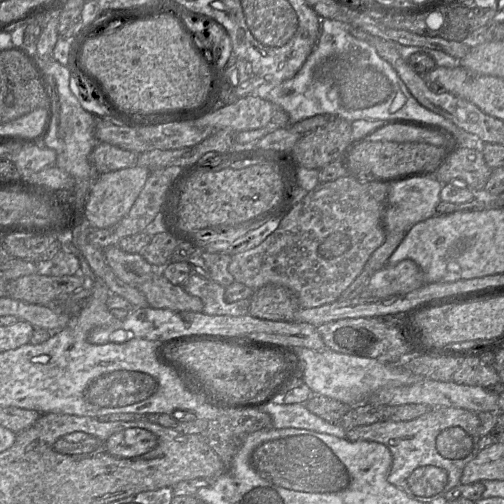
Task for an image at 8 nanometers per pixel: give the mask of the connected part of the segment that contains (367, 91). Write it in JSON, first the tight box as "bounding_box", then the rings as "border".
{"bounding_box":[254,19,479,147],"border":[[[323,19],[320,26],[320,38],[314,50],[308,56],[297,74],[278,85],[262,84],[255,89],[254,94],[277,106],[289,115],[289,124],[293,125],[303,119],[315,115],[331,115],[343,118],[349,122],[355,120],[386,120],[415,119],[426,123],[438,124],[456,137],[459,147],[479,146],[478,138],[456,126],[445,117],[422,106],[410,93],[394,68],[377,53],[376,49],[367,42],[349,33],[344,27],[352,26],[331,19]]]}

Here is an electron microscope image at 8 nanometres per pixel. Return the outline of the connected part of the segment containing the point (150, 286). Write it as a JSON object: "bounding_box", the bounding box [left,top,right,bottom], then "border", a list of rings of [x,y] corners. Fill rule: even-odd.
{"bounding_box":[138,271,203,312],"border":[[[155,271],[138,289],[149,307],[177,312],[203,312],[201,299],[188,294],[181,285],[169,282],[161,271]]]}

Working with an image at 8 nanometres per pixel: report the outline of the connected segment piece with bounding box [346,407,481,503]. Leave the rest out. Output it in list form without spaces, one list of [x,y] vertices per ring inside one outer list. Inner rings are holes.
[[[456,407],[433,408],[418,418],[401,422],[377,422],[346,432],[346,439],[373,441],[385,445],[392,454],[388,481],[411,499],[429,503],[444,498],[453,487],[461,484],[466,464],[476,457],[480,440],[478,414]]]

